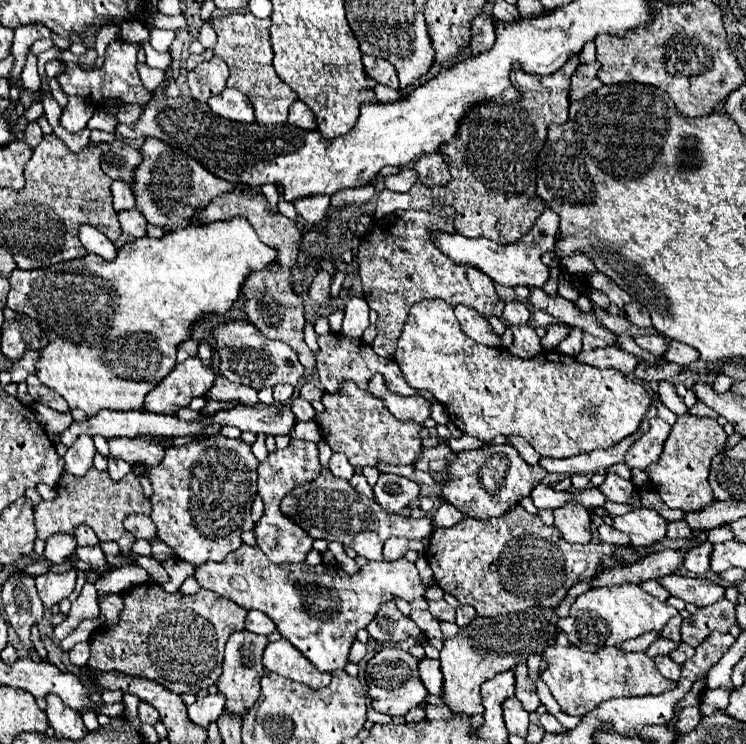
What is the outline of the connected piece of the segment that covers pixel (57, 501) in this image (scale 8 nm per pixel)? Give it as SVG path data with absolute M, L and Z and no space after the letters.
M92 466L84 476L62 472L62 478L56 484L56 498L50 502L40 502L34 508L34 524L38 538L42 540L56 532L74 534L80 524L86 524L96 532L100 540L114 540L120 546L120 554L130 554L136 538L130 536L130 532L124 528L124 518L130 514L150 514L150 510L150 500L144 496L134 472L126 474L120 482L114 482L106 470L102 472Z

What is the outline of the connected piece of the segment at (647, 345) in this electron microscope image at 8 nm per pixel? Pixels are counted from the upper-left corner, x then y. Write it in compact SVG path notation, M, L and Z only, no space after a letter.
M640 336L640 338L636 338L636 344L640 346L640 348L644 348L644 350L648 350L650 354L654 354L654 356L662 356L662 352L666 350L666 346L668 346L668 340L664 338L664 336Z

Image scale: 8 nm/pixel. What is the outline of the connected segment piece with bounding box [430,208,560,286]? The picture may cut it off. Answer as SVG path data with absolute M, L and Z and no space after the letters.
M546 208L540 218L536 220L534 228L518 242L502 246L486 238L466 238L462 234L450 234L450 232L434 232L430 238L434 246L444 252L450 260L456 264L468 264L478 270L482 270L486 276L490 276L494 282L502 286L544 286L544 282L550 276L550 268L540 262L540 250L554 250L556 246L556 234L560 230L560 218L556 212Z

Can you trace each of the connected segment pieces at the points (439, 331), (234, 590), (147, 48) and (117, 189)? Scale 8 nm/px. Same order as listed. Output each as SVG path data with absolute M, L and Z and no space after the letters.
M422 300L410 308L404 332L398 338L394 362L414 390L428 390L446 406L450 420L464 434L482 442L490 442L498 434L520 436L528 440L538 454L550 458L570 458L618 444L638 430L650 404L644 386L626 380L618 370L598 370L560 352L542 352L540 356L522 360L512 356L506 348L490 348L470 340L462 332L452 306L444 300Z
M242 544L222 562L206 562L196 568L202 588L230 598L246 610L262 610L272 618L278 632L290 640L320 672L346 668L356 630L364 628L378 608L400 596L408 602L424 596L418 570L406 558L394 562L368 562L358 574L348 576L338 564L274 564L258 546Z
M144 42L142 48L144 48L144 52L146 52L146 64L148 64L148 66L158 68L158 70L166 70L166 68L168 68L168 64L170 64L170 60L172 60L172 58L170 58L170 52L160 54L160 52L156 52L156 50L150 46L150 42Z
M124 180L112 182L112 196L114 196L114 208L134 208L134 194L130 190L130 184Z

